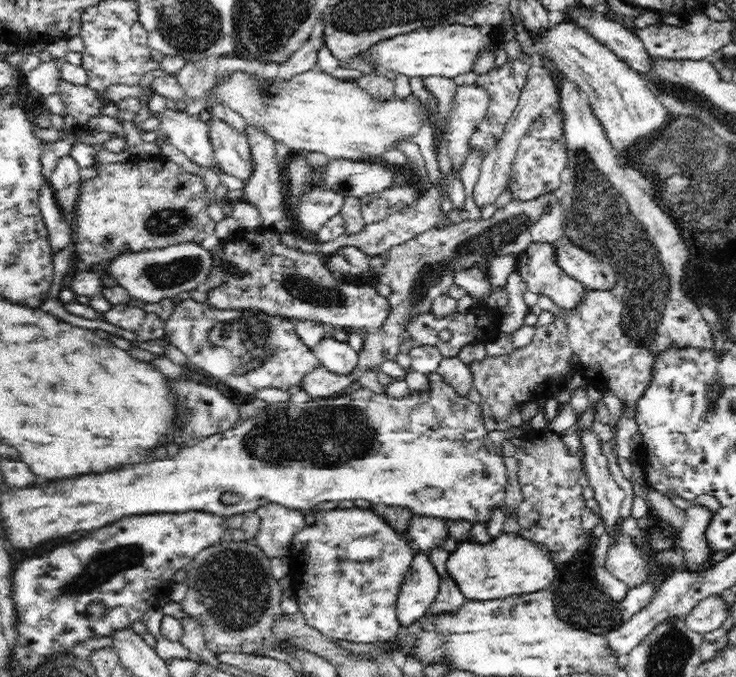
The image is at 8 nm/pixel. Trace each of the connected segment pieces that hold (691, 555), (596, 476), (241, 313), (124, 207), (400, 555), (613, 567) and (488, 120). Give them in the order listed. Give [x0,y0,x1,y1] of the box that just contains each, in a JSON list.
[[677,504,719,573],[583,432,625,536],[165,299,321,395],[72,157,216,270],[289,508,415,644],[605,534,651,589],[468,52,534,161]]

